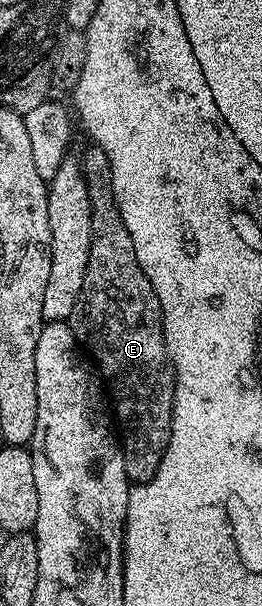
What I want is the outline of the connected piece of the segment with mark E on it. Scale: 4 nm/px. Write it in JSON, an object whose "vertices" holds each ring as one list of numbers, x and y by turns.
{"vertices":[[90,145,86,152,81,152,80,158,84,181,88,185,88,201,92,205,92,245,88,253,88,269,84,273,84,289,80,289,76,309,68,322,74,331,74,338,84,345,85,350,86,347,90,350,89,358,98,362,97,370,108,388,108,395,112,400,112,415,120,432,126,475,131,484,144,485,149,479,153,479,156,469,160,469,164,453,170,448,174,420,175,364,170,362,170,354,166,351,160,301,144,269,140,269,140,261,136,261,132,237,120,217,120,209,112,189,112,165,108,165,108,153,104,153,104,149,96,145]]}

